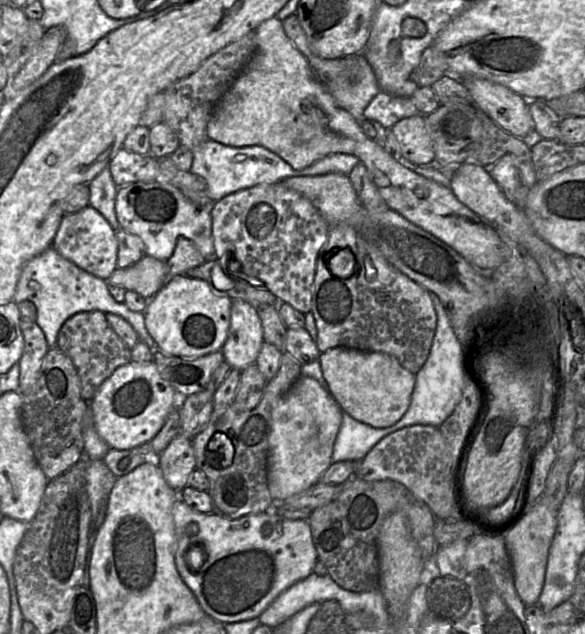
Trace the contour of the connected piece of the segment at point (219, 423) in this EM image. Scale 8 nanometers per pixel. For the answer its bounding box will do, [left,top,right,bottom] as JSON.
[192,353,301,518]

